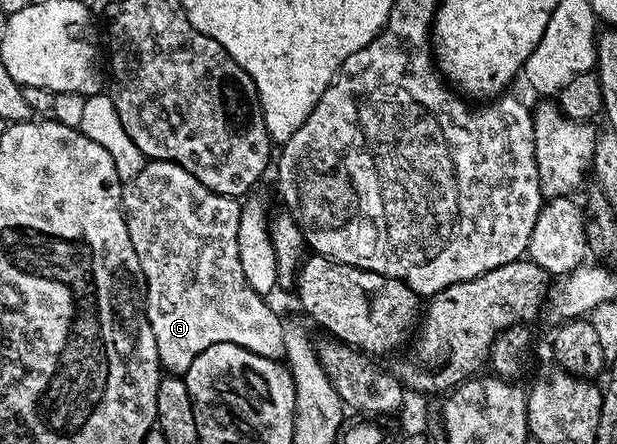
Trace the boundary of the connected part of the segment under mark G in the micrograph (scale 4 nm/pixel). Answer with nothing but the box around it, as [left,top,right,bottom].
[122,161,285,376]

